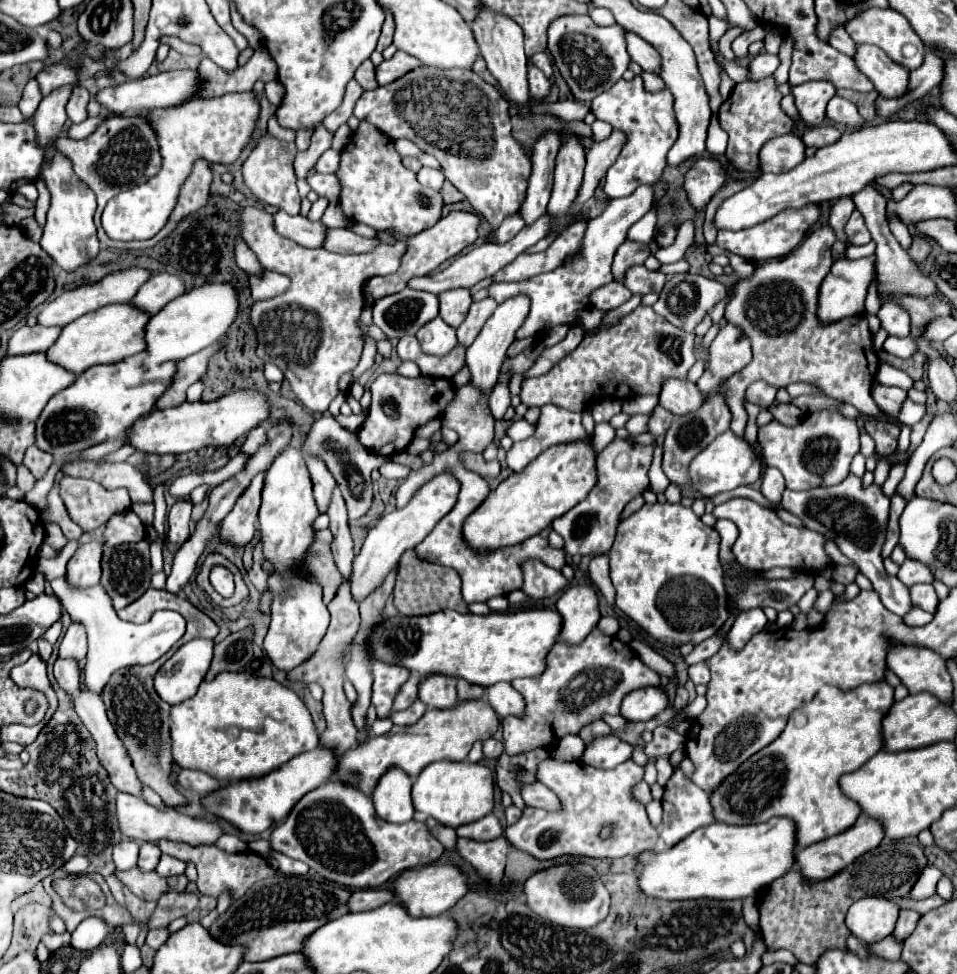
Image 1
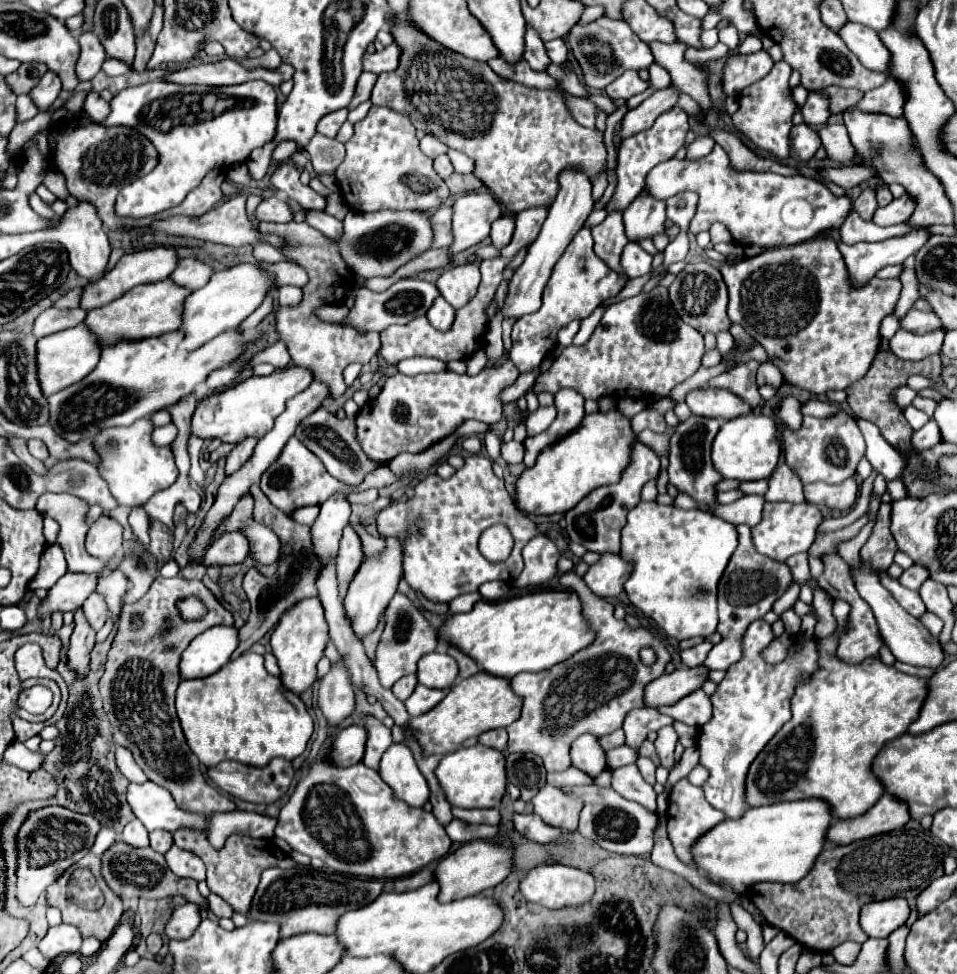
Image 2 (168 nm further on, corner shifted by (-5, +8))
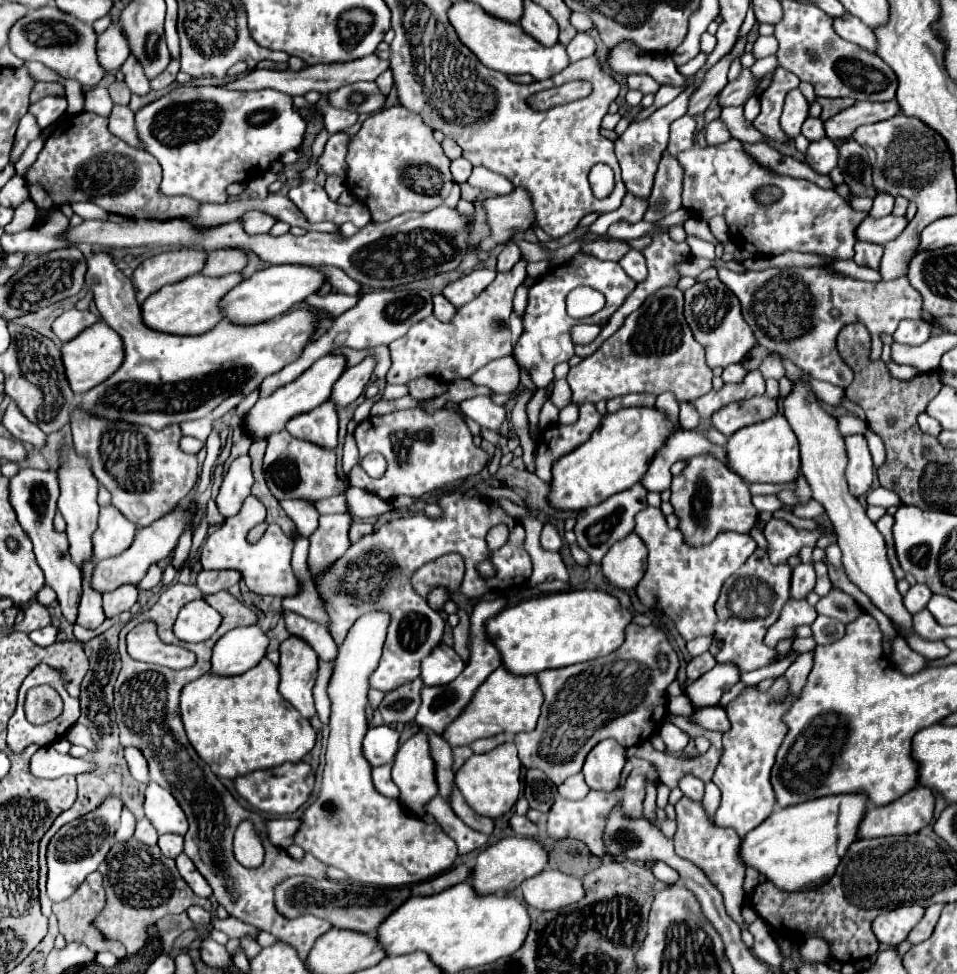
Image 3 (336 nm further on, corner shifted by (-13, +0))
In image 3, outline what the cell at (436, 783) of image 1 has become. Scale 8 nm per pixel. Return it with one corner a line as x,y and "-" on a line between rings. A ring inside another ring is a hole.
505,741
503,745
495,747
489,753
471,755
463,763
463,767
455,773
455,785
461,789
463,797
477,813
495,819
511,811
511,807
519,799
521,793
519,777
521,777
521,761
517,757
517,747
513,741

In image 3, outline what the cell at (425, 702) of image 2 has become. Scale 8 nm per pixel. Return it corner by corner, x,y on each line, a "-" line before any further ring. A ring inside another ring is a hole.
497,597
495,601
479,601
471,613
471,629
469,629
469,661
463,669
463,673
451,681
447,687
445,685
437,685
437,687
423,687
421,691
421,707
419,713
415,717
415,721
427,729
431,729
437,735
445,733
445,727
449,725
449,721
453,723
463,711
465,707
471,703
473,693
479,689
479,685
497,669
501,667
501,653
499,649
493,645
493,641
489,639
487,631
485,631
485,621
489,617
497,617
503,609
507,607
507,597

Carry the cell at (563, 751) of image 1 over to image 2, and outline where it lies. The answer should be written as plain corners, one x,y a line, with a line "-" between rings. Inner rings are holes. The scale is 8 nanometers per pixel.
581,735
571,743
571,763
589,775
605,769
605,751
599,747
595,735

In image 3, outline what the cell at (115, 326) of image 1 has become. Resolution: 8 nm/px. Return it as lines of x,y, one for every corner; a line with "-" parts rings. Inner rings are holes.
199,273
199,275
185,277
183,281
177,281
173,285
165,285
163,289
159,289
151,297
147,297
145,303
141,305
143,321
147,327
163,331
163,333
203,335
207,331
211,331
225,317
219,303
241,281
243,281
241,273
229,273
223,277
205,277

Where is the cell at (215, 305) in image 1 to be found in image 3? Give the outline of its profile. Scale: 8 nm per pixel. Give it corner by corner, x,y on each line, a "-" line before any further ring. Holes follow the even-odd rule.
271,265
231,289
229,295
225,295
225,299
221,301
221,309
225,309
227,319
237,321
237,325
255,325
257,321
279,317
291,307
303,303
309,295
319,293
325,281
325,275
309,265

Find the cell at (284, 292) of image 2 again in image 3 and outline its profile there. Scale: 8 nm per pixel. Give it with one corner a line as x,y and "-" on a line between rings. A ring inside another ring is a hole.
329,293
329,295
313,295
309,297
305,303
311,307
311,309
317,309
317,311
323,311
323,313
329,313
333,317
339,317
341,313
345,313
347,309
351,309
353,305
357,305
359,301
359,295
343,295
343,293

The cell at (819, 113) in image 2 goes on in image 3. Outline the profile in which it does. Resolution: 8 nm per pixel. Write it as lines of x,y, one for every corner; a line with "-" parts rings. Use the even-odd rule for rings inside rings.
809,117
809,119
803,123
801,133
803,133
809,141
819,141
821,137
825,137
823,121
821,121
821,119
813,119
813,117

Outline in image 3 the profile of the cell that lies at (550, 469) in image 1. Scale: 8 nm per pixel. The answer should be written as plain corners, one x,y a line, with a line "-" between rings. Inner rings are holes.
627,407
617,413
603,417
597,433
577,451
561,457
553,467
553,481
549,501
557,509
579,511
591,505
605,501
607,497
631,489
643,479
653,457
663,447
663,443
679,429
679,423
673,423
665,411
655,407
-
635,423
637,431
633,435
625,433
625,425

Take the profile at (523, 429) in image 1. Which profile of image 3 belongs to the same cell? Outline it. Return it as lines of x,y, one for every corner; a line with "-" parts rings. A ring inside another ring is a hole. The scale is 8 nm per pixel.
571,403
567,405
565,409
561,409
559,413
559,423
575,423
579,419
579,405
577,403

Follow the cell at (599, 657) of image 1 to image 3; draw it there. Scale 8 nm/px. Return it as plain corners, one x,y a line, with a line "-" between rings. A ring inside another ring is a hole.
631,623
627,629
625,643
615,653
611,653
607,657
599,657
595,661
587,661
587,663
541,671
539,681
541,681
541,689
545,693
545,703
541,709
537,729
531,733
519,733
513,737
517,749
519,749
521,763
527,769
531,769
531,767
541,769
555,785
561,785
567,777
581,771
583,759
599,741
611,737
611,739
619,741
623,747
631,747
631,745
637,745
637,743
649,739
665,723
667,687
677,677
677,669
679,669
677,653
673,651
673,647
663,631
655,625
641,627
637,623
-
659,655
667,657
667,661
669,661
667,671
659,669
659,661
657,661

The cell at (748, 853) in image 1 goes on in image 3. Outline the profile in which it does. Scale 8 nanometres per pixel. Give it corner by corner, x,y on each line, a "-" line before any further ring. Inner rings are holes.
843,793
837,797
819,797
791,807
775,807
773,813
741,843
745,863
763,873
779,889
805,891
829,881
849,845
857,839
859,823
869,799
865,793

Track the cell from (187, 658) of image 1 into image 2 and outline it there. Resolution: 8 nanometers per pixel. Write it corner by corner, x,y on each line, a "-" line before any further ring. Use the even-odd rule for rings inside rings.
211,627
197,635
179,661
181,679
201,679
219,671
237,647
235,627

